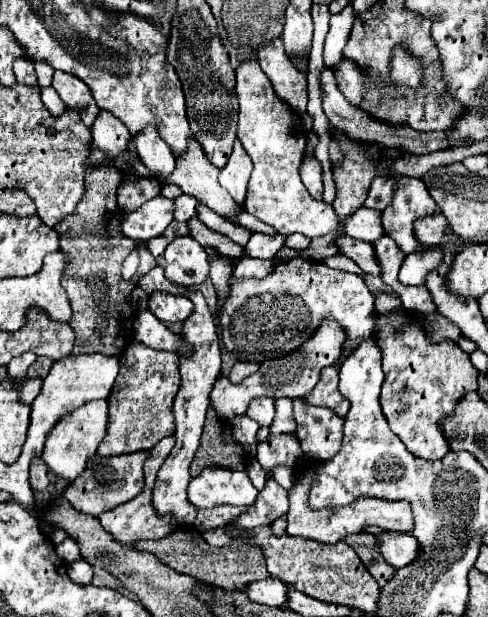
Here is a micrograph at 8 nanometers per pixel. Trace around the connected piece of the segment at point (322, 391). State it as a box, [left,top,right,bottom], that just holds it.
[304,366,350,418]

